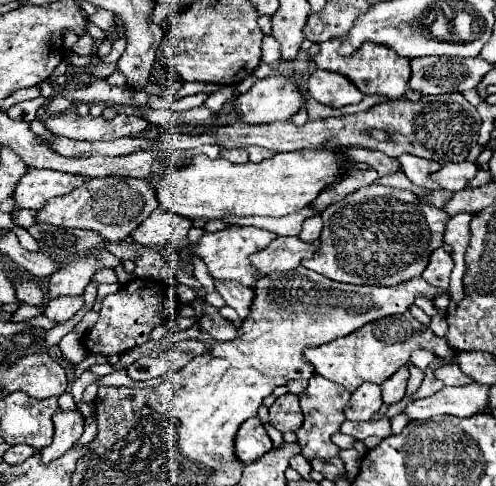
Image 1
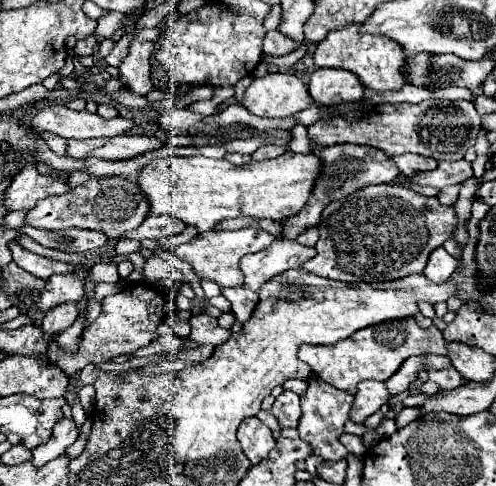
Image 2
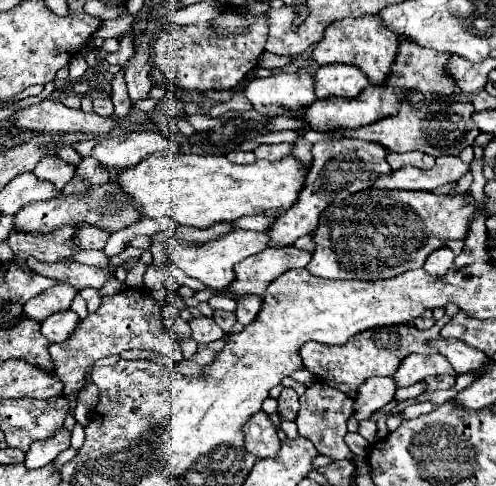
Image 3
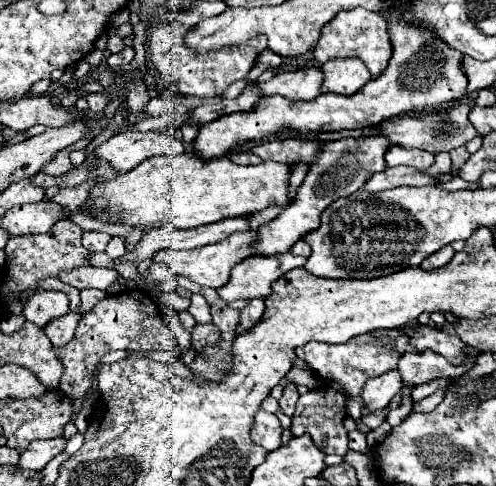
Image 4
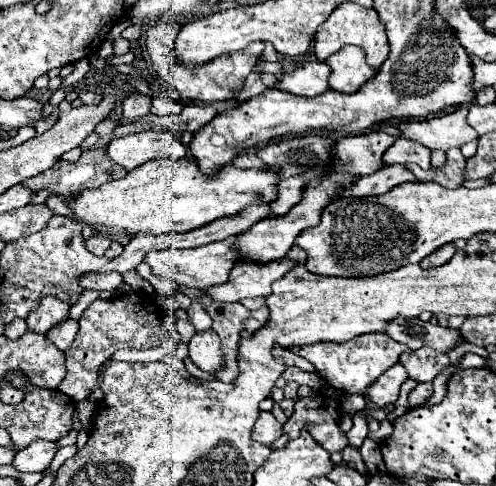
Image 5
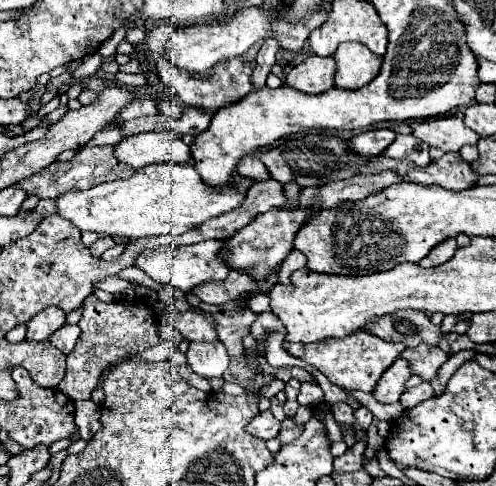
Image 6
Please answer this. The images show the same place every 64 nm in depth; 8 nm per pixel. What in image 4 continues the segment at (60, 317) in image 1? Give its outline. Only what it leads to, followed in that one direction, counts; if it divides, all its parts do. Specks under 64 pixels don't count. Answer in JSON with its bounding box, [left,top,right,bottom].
[44,312,80,348]

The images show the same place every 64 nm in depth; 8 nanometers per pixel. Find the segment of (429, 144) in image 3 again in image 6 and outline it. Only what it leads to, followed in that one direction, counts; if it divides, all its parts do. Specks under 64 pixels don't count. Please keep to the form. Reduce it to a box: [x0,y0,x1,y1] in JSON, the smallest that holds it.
[412,112,480,152]

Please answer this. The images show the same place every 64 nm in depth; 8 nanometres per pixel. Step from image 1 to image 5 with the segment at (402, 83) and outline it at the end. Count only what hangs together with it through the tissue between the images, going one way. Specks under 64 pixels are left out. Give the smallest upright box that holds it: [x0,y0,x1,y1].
[314,2,388,70]

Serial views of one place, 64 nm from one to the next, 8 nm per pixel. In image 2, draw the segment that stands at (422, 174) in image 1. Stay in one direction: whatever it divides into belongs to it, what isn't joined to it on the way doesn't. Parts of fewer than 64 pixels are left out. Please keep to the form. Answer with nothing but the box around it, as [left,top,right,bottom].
[392,154,436,176]

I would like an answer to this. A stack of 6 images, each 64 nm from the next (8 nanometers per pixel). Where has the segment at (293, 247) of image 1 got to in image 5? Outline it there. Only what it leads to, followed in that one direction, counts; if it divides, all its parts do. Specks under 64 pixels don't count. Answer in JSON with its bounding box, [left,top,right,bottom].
[204,258,294,302]

